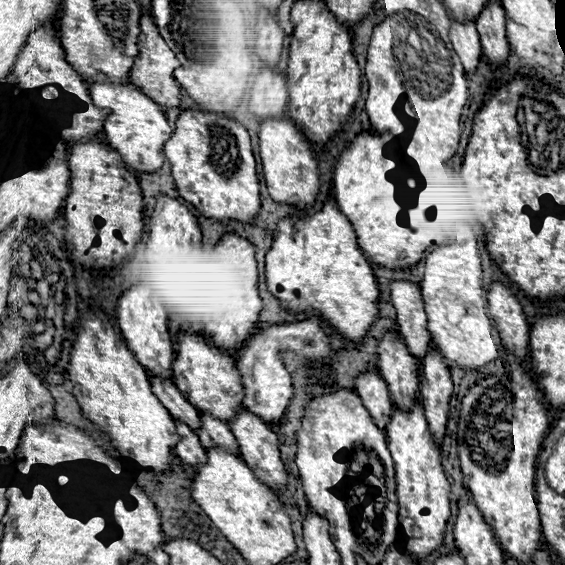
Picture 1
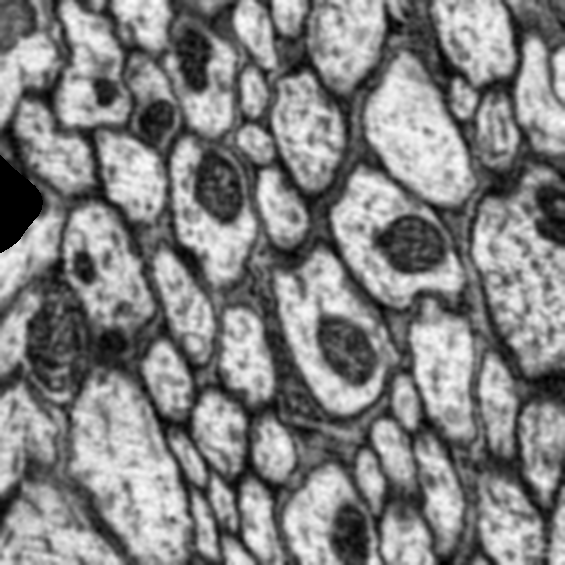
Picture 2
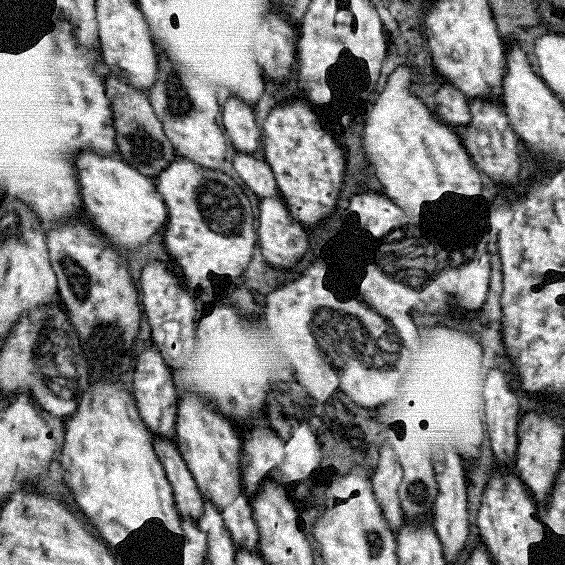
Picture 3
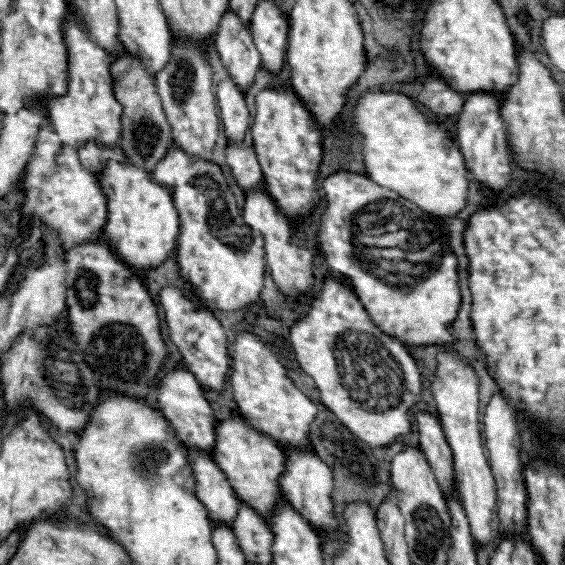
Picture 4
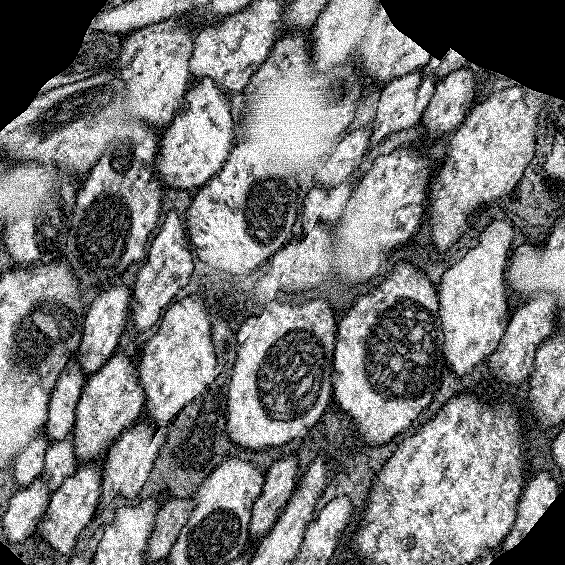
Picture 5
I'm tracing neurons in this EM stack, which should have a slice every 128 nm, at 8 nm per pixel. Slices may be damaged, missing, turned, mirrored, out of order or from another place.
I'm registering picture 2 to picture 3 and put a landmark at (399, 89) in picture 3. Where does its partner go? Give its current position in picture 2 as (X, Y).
(403, 83)

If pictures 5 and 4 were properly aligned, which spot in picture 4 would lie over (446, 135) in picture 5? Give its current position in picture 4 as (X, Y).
(285, 75)

